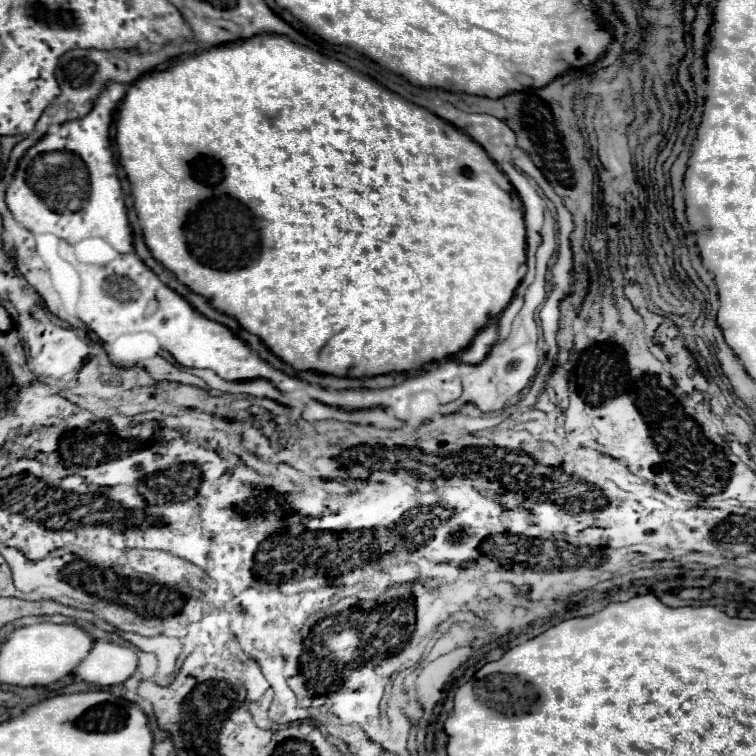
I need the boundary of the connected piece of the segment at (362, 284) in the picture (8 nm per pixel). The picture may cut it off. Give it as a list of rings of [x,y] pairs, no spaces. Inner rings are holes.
[[[258,34],[250,40],[240,40],[234,44],[222,44],[214,46],[202,52],[196,52],[188,56],[186,60],[176,60],[170,64],[168,70],[154,70],[150,74],[144,74],[138,78],[126,92],[124,100],[120,102],[118,116],[116,116],[116,146],[120,152],[120,164],[132,184],[132,196],[134,196],[134,208],[138,212],[138,220],[144,232],[146,246],[150,248],[152,256],[162,262],[170,272],[176,274],[176,278],[188,286],[192,292],[204,296],[206,300],[212,300],[212,306],[232,318],[238,320],[238,324],[248,330],[250,334],[256,334],[280,360],[290,364],[294,370],[310,370],[320,374],[332,374],[332,376],[348,376],[348,378],[370,378],[378,374],[390,374],[390,372],[418,372],[430,362],[446,360],[448,356],[454,356],[470,346],[474,336],[492,320],[498,318],[498,314],[508,306],[512,300],[520,280],[526,274],[526,230],[524,230],[524,206],[520,196],[516,194],[514,186],[506,178],[504,172],[496,168],[496,164],[488,158],[486,150],[474,142],[468,134],[452,126],[450,122],[438,118],[430,110],[416,106],[402,96],[390,92],[388,88],[380,86],[378,82],[370,80],[362,72],[356,72],[354,68],[346,66],[340,60],[332,60],[328,56],[322,56],[320,52],[314,52],[302,44],[296,44],[288,40],[286,36],[276,34]]]

